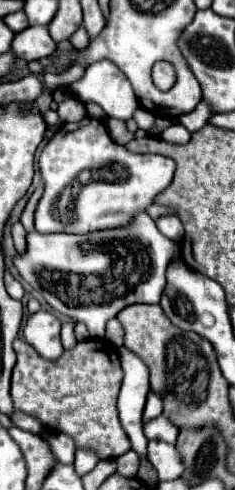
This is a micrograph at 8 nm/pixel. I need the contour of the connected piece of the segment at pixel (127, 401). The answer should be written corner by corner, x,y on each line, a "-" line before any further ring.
120,347
120,363
124,369
124,381
118,395
120,423
132,443
132,449
138,455
146,455
148,439
144,437
144,431
142,431
142,411
146,405
146,395
150,391
148,369
126,347

